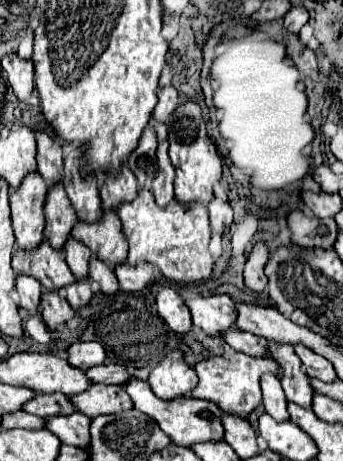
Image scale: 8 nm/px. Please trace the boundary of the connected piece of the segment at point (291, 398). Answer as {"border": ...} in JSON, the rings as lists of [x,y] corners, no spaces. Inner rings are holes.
{"border":[[[272,344],[272,346],[274,348],[270,350],[270,356],[282,366],[280,368],[282,370],[280,382],[282,382],[282,388],[284,388],[288,402],[294,402],[302,408],[310,408],[314,390],[310,388],[308,378],[302,372],[302,362],[298,360],[294,348],[284,346],[284,344]]]}

